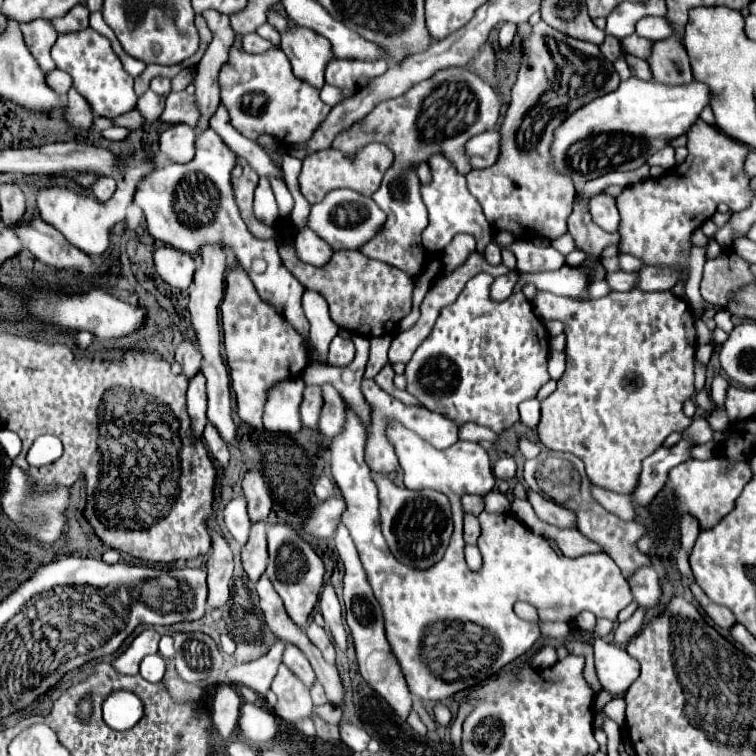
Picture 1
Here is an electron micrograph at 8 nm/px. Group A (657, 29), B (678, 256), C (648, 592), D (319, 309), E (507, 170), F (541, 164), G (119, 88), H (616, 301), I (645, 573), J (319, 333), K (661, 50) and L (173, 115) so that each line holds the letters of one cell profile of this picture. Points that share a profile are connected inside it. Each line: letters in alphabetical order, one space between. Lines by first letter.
A
B
C I
D J
E F
G
H
K
L

